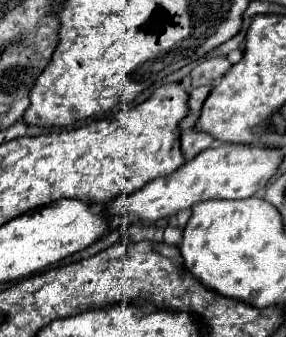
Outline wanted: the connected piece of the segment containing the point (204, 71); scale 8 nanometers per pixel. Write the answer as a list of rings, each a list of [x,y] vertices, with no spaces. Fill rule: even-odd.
[[[214,57],[202,61],[196,69],[192,69],[192,87],[202,87],[202,85],[216,85],[218,79],[230,69],[232,65],[228,63],[226,57]]]

